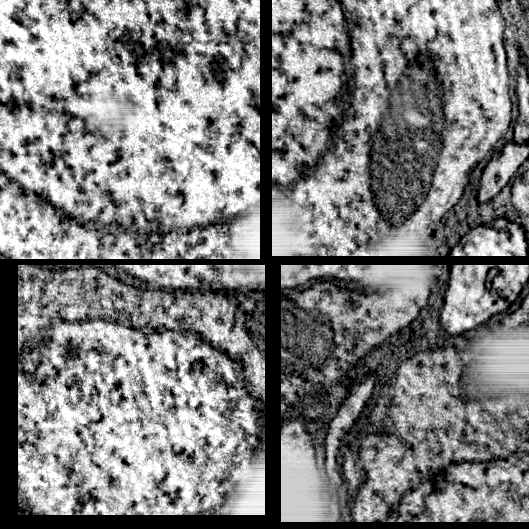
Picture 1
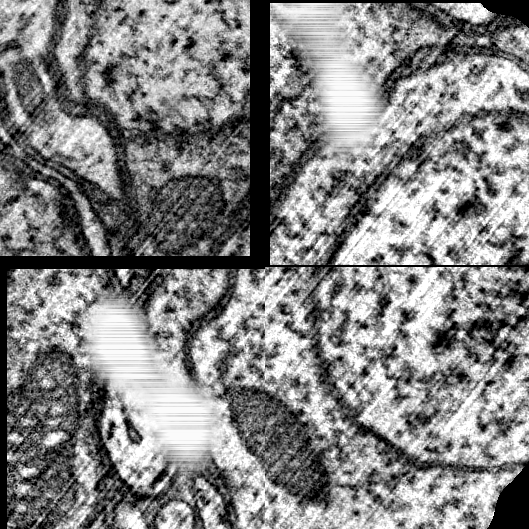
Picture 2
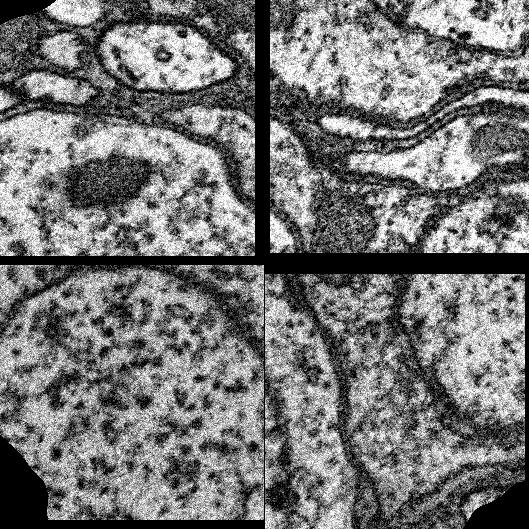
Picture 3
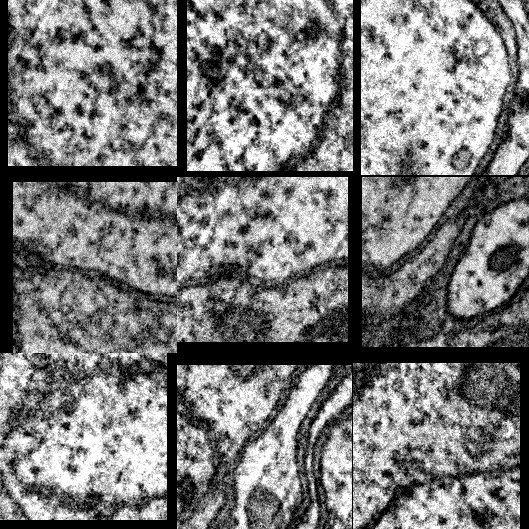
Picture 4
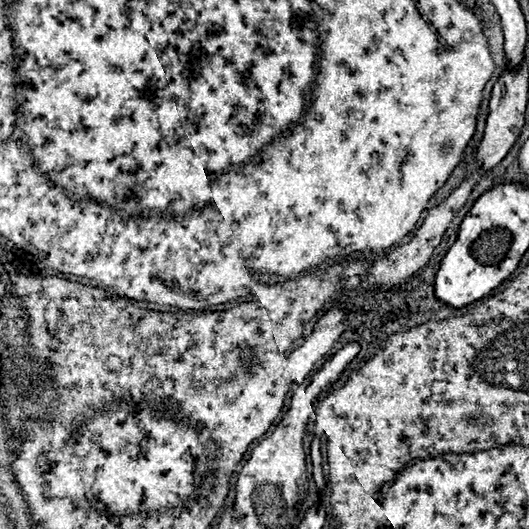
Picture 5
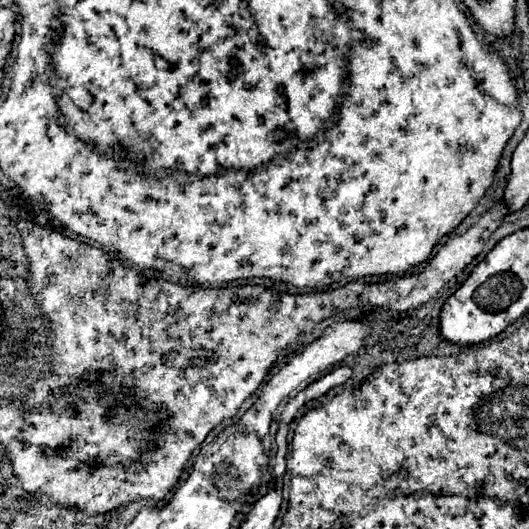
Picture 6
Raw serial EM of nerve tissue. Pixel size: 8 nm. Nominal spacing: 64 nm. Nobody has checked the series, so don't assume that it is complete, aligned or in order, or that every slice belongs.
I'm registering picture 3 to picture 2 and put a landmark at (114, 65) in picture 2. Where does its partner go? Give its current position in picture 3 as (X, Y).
(501, 222)

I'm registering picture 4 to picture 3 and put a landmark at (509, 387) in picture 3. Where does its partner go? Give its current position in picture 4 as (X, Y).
(44, 427)

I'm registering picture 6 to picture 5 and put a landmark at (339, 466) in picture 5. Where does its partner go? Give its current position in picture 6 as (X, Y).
(302, 461)

